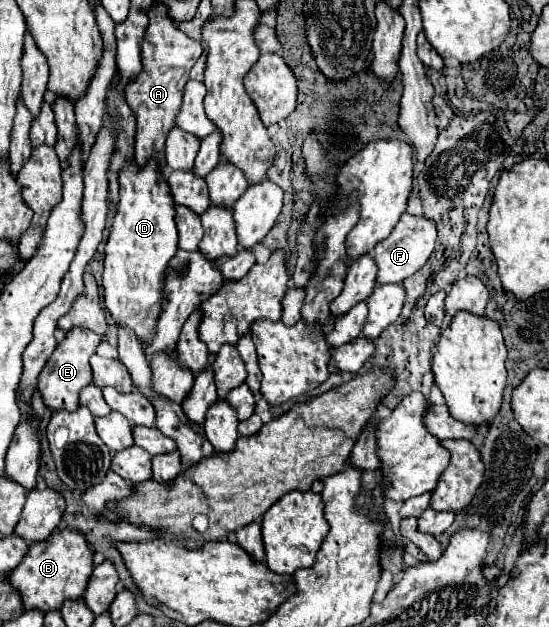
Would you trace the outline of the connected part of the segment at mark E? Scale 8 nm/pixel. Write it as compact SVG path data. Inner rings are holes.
M73 327L65 339L57 345L57 351L53 351L53 355L49 357L49 361L45 363L41 375L39 375L39 383L37 383L37 391L43 399L43 403L51 409L51 411L59 411L59 409L67 409L67 411L75 411L79 407L79 391L91 383L91 365L89 365L89 357L95 353L97 345L101 343L101 337L97 337L93 331L85 329L85 327Z

